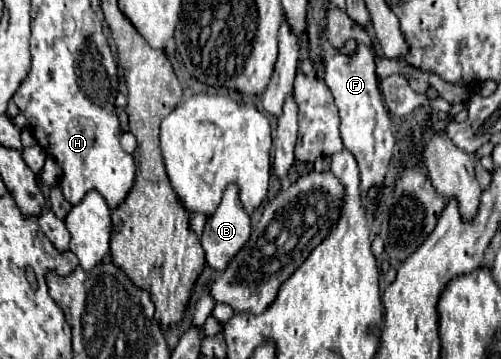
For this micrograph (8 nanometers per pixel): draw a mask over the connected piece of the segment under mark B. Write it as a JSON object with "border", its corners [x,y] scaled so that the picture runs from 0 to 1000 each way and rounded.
{"border":[[[455,518],[439,574],[411,613],[399,657],[411,702],[411,735],[427,752],[451,752],[455,730],[499,663],[499,602],[487,591],[475,557],[471,518]]]}

